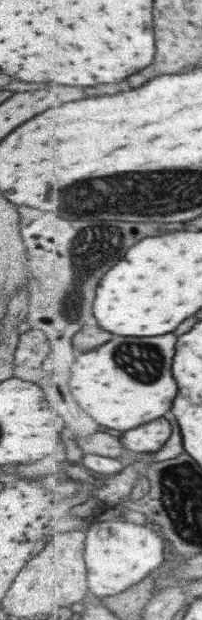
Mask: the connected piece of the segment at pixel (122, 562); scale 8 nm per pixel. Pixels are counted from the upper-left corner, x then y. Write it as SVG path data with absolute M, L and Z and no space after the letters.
M123 519L96 522L86 539L86 563L90 565L90 589L96 595L116 595L153 575L165 563L168 541L152 523L139 525Z

